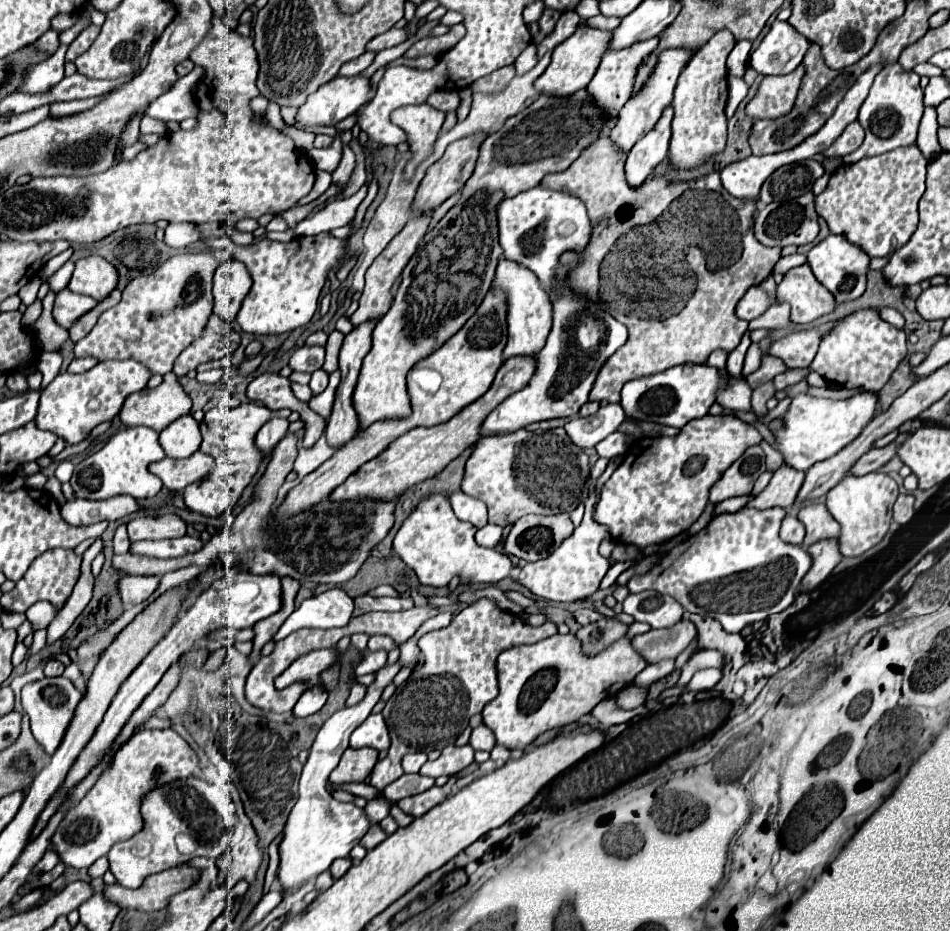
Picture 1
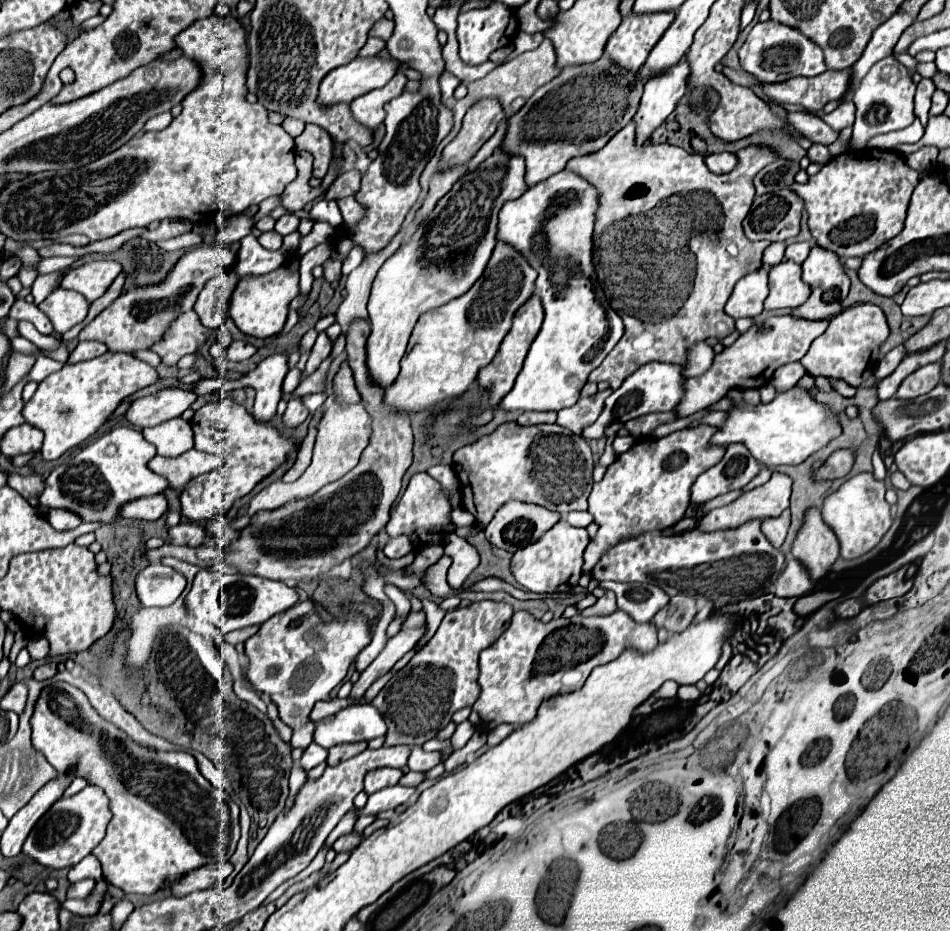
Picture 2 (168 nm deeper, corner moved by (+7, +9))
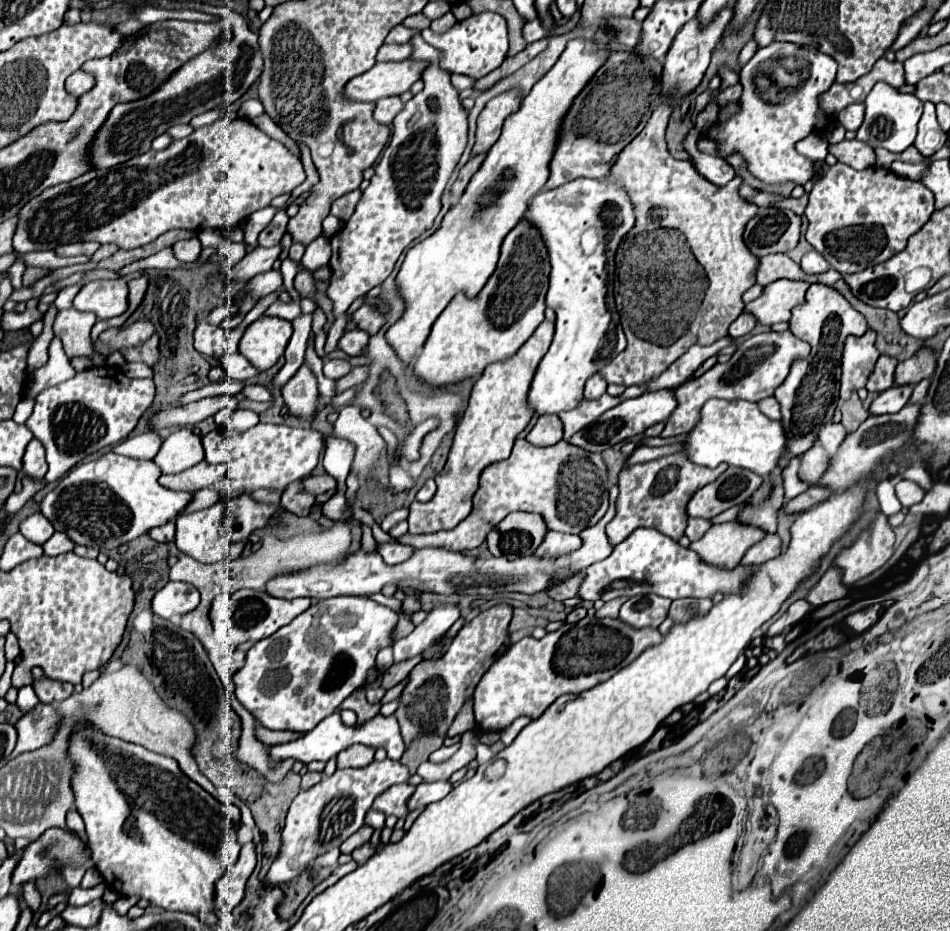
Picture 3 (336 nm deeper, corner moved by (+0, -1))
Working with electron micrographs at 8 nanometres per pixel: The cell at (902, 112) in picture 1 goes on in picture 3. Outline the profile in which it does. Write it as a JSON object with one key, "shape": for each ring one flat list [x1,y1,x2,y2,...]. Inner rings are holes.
{"shape":[[876,82,864,100,864,106,866,116,856,134,858,140,870,144,872,148,886,148,890,152,902,152,914,144,914,136,918,134,918,120,922,116,922,102,914,94,904,94,886,82]]}

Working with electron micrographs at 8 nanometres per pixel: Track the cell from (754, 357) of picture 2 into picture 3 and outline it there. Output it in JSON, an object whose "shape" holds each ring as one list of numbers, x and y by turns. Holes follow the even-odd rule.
{"shape":[[764,332,746,338,738,350,732,354,732,358,724,364,712,366,708,372,704,372,698,378,692,378,684,382,680,388,676,388,676,400,678,408,670,414,666,420,666,428,660,436,678,436,684,432,690,432,690,426,698,422,698,412,702,410,704,402,710,398,722,398,722,400,748,400,748,402,760,402,762,398,768,398,774,394,774,390,786,380,786,374,790,372,790,366,798,358,808,358,810,344,794,338,794,334,786,332]]}

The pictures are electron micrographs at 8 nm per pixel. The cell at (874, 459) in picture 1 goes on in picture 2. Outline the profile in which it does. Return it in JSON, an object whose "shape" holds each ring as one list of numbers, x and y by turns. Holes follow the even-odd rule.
{"shape":[[837,450,829,456,829,460,813,474,815,482,825,482,825,480,837,480,849,474,851,466,855,462,855,456,851,456,851,450]]}

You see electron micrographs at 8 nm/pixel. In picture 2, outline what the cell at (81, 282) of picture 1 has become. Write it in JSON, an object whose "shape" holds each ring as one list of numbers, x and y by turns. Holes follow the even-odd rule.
{"shape":[[95,260,83,264,79,268,71,268,63,278,61,288,75,290,85,296,87,302,95,302,101,298,113,280,121,274,121,264,115,260]]}

